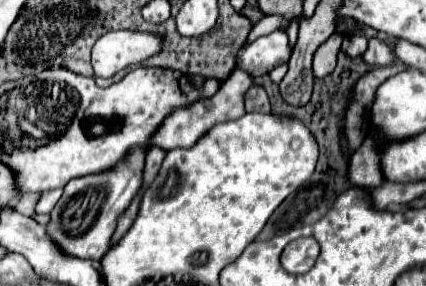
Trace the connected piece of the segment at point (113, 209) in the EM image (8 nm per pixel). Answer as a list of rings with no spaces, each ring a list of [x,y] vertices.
[[[141,146],[141,150],[129,150],[129,158],[117,166],[117,170],[109,170],[109,174],[95,174],[71,180],[61,200],[51,212],[51,222],[47,226],[49,236],[57,240],[57,244],[71,256],[101,260],[109,248],[109,240],[117,226],[117,216],[129,206],[137,190],[141,188],[141,170],[145,152],[149,146]]]

